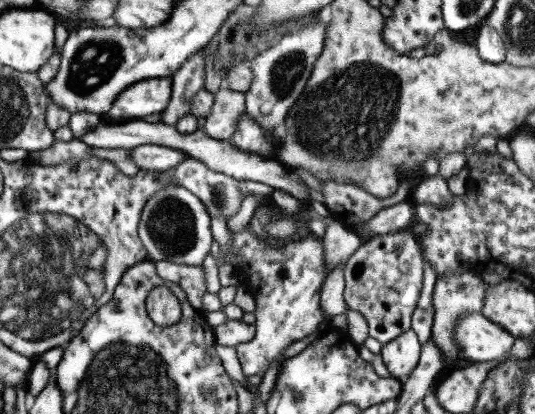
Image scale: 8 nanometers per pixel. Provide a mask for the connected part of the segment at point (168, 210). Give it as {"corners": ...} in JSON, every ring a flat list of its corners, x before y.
{"corners":[[177,185,156,192,145,201,137,225,138,238,146,249,146,260,167,260,190,266,202,264,204,256,210,253,213,240,209,228,210,219,202,202,188,190]]}

